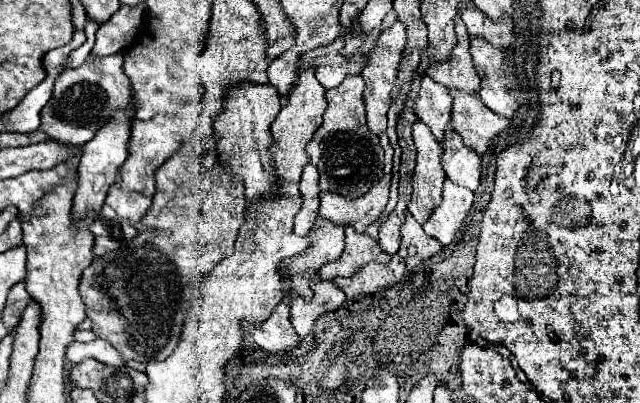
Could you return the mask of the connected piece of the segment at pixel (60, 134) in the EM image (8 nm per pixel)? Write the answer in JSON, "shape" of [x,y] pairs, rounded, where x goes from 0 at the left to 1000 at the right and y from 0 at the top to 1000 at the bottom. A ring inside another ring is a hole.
{"shape":[[[139,134],[123,169],[102,174],[86,199],[86,228],[67,273],[61,328],[70,328],[80,347],[130,362],[139,347],[139,318],[158,318],[173,293],[173,278],[198,268],[205,253],[205,203],[192,179],[192,139],[177,134],[167,144],[148,144]]]}

